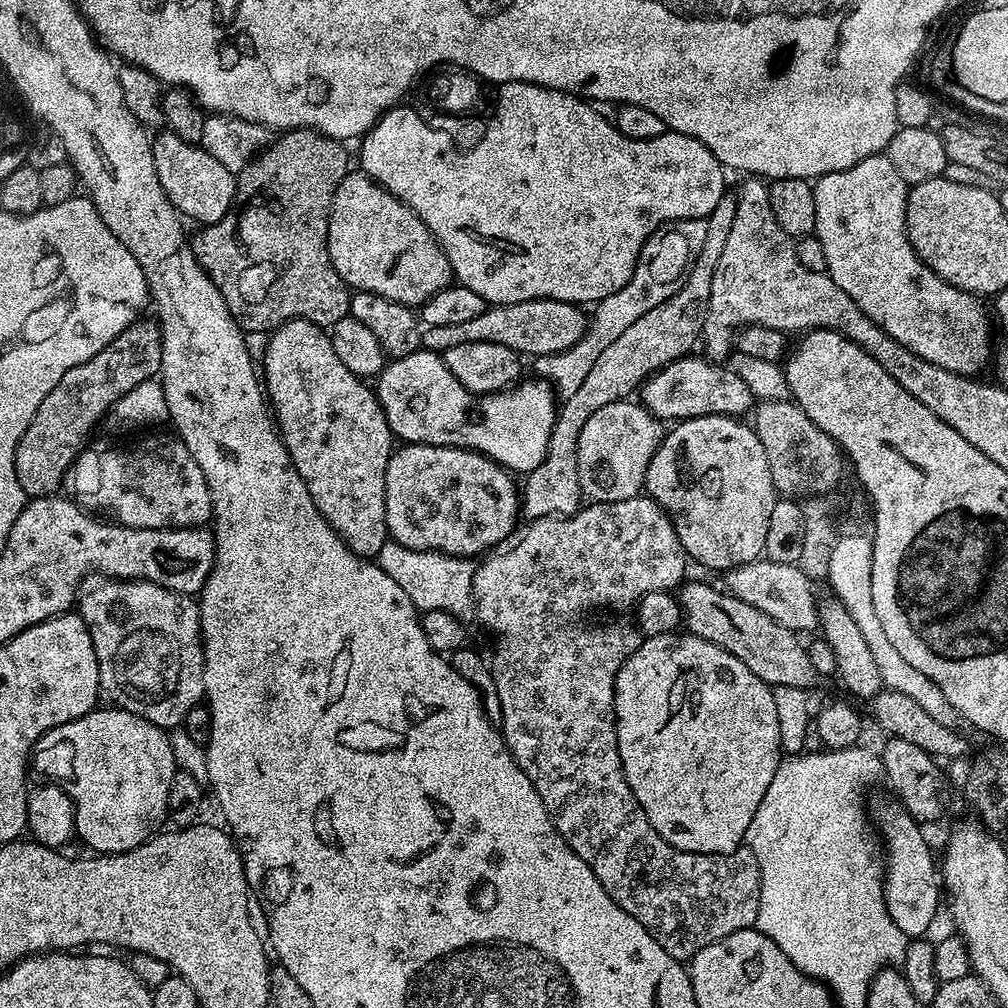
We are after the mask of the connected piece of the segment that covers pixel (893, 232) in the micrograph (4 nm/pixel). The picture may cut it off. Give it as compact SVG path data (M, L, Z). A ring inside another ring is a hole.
M886 154L871 156L862 162L858 162L854 166L850 166L846 170L831 172L830 174L819 177L819 179L815 181L814 214L816 215L816 230L814 234L822 242L822 251L826 254L826 266L828 267L826 275L838 286L842 286L842 290L846 290L846 294L850 294L850 298L854 298L854 302L858 302L858 310L862 310L862 314L866 314L866 318L870 318L878 326L882 326L882 330L886 330L886 334L890 334L890 338L902 342L902 346L906 346L906 350L918 354L918 358L926 358L926 362L934 362L934 366L942 366L942 370L950 370L959 376L979 377L981 375L980 371L982 371L984 367L987 369L990 361L993 359L993 317L990 315L989 309L988 312L984 309L985 301L981 299L981 297L974 296L970 292L963 292L954 286L950 286L945 280L938 278L934 274L934 270L930 270L930 266L926 266L918 258L918 254L914 250L914 246L908 237L908 227L906 226L908 189L909 185L904 184L902 178L898 178L898 170L894 170L894 162L890 162L890 158Z

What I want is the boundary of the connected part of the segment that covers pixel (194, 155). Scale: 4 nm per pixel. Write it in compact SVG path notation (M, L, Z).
M160 130L155 133L152 140L152 153L154 154L154 170L158 170L158 182L162 182L162 190L166 198L176 207L181 217L197 220L197 225L207 226L218 222L227 212L233 211L236 203L236 178L237 173L226 170L222 162L218 162L199 144L186 142L171 130Z

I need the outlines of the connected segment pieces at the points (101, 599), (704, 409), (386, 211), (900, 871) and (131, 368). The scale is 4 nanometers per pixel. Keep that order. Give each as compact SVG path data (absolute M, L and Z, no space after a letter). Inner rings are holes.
M101 579L88 593L81 595L78 600L78 615L87 622L90 630L90 638L94 642L94 654L98 658L98 670L100 671L100 687L105 697L109 696L111 703L118 708L124 708L128 712L138 714L150 722L154 722L159 728L171 730L181 727L190 714L205 699L204 690L204 646L200 638L200 605L191 596L183 596L181 592L166 590L154 582L145 580L113 580Z
M683 356L681 360L670 362L666 367L659 368L653 376L649 376L642 385L644 407L664 422L679 422L695 416L740 418L745 415L743 412L751 413L754 397L750 394L750 386L746 386L746 382L742 382L742 378L734 374L732 367L697 356Z
M349 170L334 190L328 223L328 249L334 270L349 289L382 294L399 304L419 306L453 283L452 267L422 218L363 170Z
M891 803L880 804L870 812L886 853L886 910L890 918L894 918L894 926L898 926L904 936L924 938L929 935L928 927L936 920L936 911L942 908L942 880L938 875L938 860L932 857L932 848L927 838L920 833L921 825L900 803Z
M141 318L126 326L110 346L98 350L94 358L66 370L62 378L58 378L58 386L42 398L42 406L38 406L38 414L26 426L26 434L16 447L16 473L18 474L18 483L22 486L25 497L35 498L38 496L55 496L64 487L64 476L68 473L68 468L76 461L77 456L85 451L88 435L100 424L100 419L104 415L111 413L116 407L116 403L134 386L142 386L142 382L155 380L160 375L162 366L162 338L160 337L160 326L155 319Z

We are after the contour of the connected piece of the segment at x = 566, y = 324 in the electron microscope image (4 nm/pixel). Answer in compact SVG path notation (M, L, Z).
M527 300L513 304L486 306L478 318L451 326L430 326L420 334L421 345L427 351L444 353L450 346L465 342L494 342L506 346L521 357L553 356L578 342L588 330L589 317L583 307L561 300Z

